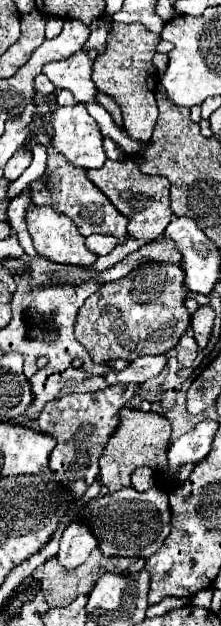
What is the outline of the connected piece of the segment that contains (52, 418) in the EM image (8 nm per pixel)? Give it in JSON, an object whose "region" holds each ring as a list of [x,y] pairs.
{"region":[[[114,384],[92,394],[68,394],[48,402],[40,412],[40,432],[52,434],[58,440],[50,456],[52,478],[66,486],[72,496],[84,496],[84,492],[98,478],[100,454],[104,452],[108,438],[120,424],[120,410],[136,396],[138,390],[140,384]]]}

